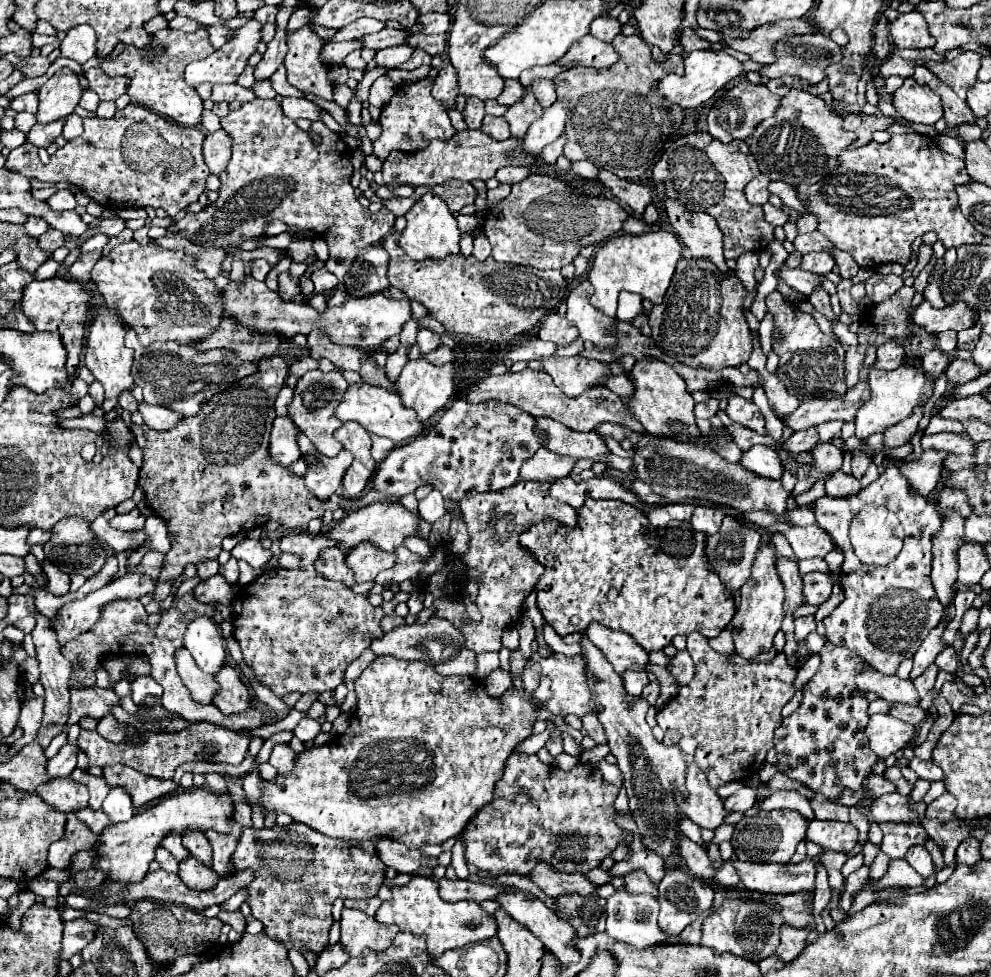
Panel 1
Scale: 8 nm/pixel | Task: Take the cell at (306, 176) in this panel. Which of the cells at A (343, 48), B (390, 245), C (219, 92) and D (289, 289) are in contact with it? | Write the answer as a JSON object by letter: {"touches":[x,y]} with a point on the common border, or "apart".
{"A":"apart","B":{"touches":[385,236]},"C":{"touches":[243,101]},"D":"apart"}

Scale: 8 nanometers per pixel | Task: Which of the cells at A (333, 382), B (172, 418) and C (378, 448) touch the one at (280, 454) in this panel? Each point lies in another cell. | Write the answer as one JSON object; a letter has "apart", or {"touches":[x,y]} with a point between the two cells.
{"A":{"touches":[293,422]},"B":"apart","C":"apart"}

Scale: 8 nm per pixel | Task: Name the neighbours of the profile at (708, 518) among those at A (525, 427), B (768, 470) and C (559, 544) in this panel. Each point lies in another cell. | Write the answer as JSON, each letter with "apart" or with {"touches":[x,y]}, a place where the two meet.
{"A":"apart","B":"apart","C":{"touches":[695,529]}}

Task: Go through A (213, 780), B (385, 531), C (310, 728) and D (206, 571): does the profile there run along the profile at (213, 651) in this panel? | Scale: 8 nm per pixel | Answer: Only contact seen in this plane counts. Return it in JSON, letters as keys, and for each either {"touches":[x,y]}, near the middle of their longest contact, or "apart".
{"A":"apart","B":"apart","C":"apart","D":"apart"}

